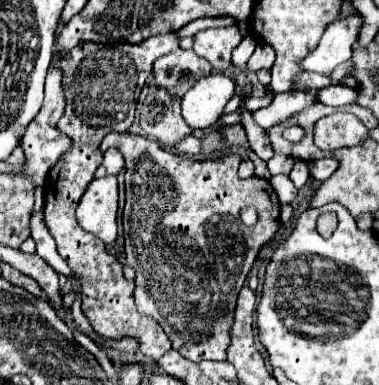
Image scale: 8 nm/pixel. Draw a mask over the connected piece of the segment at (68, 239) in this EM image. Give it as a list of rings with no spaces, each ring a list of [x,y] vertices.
[[[166,33],[154,35],[138,45],[102,45],[82,41],[78,47],[64,53],[60,59],[60,69],[62,87],[66,93],[66,111],[60,119],[60,131],[74,139],[74,147],[58,161],[56,167],[50,169],[44,189],[44,223],[50,235],[56,239],[60,257],[82,281],[82,311],[90,319],[94,331],[108,339],[136,337],[142,343],[142,353],[152,359],[158,359],[170,351],[172,341],[164,329],[154,323],[154,319],[136,311],[132,297],[134,281],[124,279],[118,259],[106,253],[104,243],[98,237],[80,229],[74,213],[88,183],[94,179],[96,167],[100,165],[100,141],[108,133],[126,133],[130,129],[134,123],[136,101],[146,79],[150,77],[154,59],[178,47],[180,37],[176,33]]]

